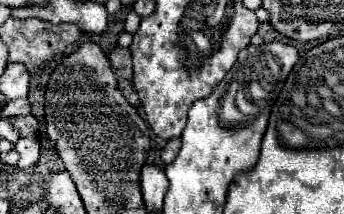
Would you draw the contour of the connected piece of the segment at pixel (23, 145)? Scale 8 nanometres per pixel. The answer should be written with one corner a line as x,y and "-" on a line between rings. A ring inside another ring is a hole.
26,136
26,138
20,138
16,142
16,150
20,154
20,160
18,160
18,168
24,170
24,168
32,168
36,162
38,162
38,156
40,156
40,140
38,136

